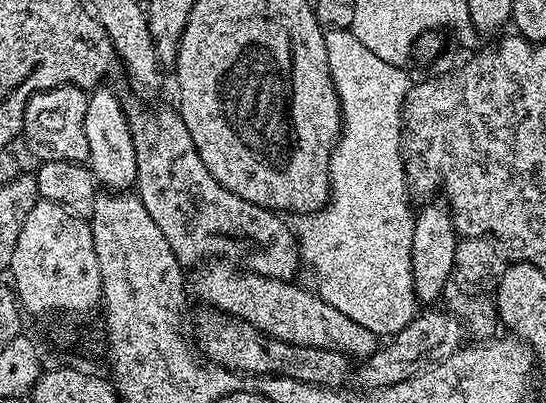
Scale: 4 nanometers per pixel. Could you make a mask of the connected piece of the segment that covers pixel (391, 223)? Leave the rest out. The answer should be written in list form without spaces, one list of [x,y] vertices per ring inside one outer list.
[[[328,29],[325,34],[328,69],[342,105],[342,136],[330,157],[329,201],[317,213],[301,214],[292,228],[301,264],[314,272],[312,285],[318,297],[324,303],[332,303],[336,311],[344,311],[352,323],[368,327],[380,339],[389,339],[412,320],[411,310],[395,306],[391,294],[382,290],[382,280],[383,283],[387,280],[395,264],[394,256],[403,259],[410,255],[412,247],[416,213],[410,210],[412,186],[406,176],[402,128],[402,105],[410,93],[412,80],[403,66],[384,63],[384,59],[372,55],[349,29]]]

